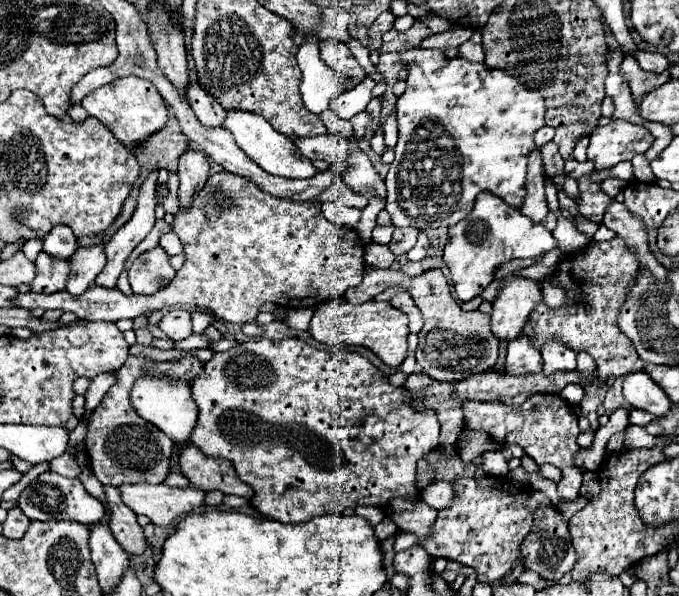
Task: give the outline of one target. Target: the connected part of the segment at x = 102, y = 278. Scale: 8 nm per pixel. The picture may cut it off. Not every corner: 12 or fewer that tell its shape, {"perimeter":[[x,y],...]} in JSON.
{"perimeter":[[158,169],[140,185],[132,217],[106,243],[96,285],[116,287],[126,257],[154,227]]}

